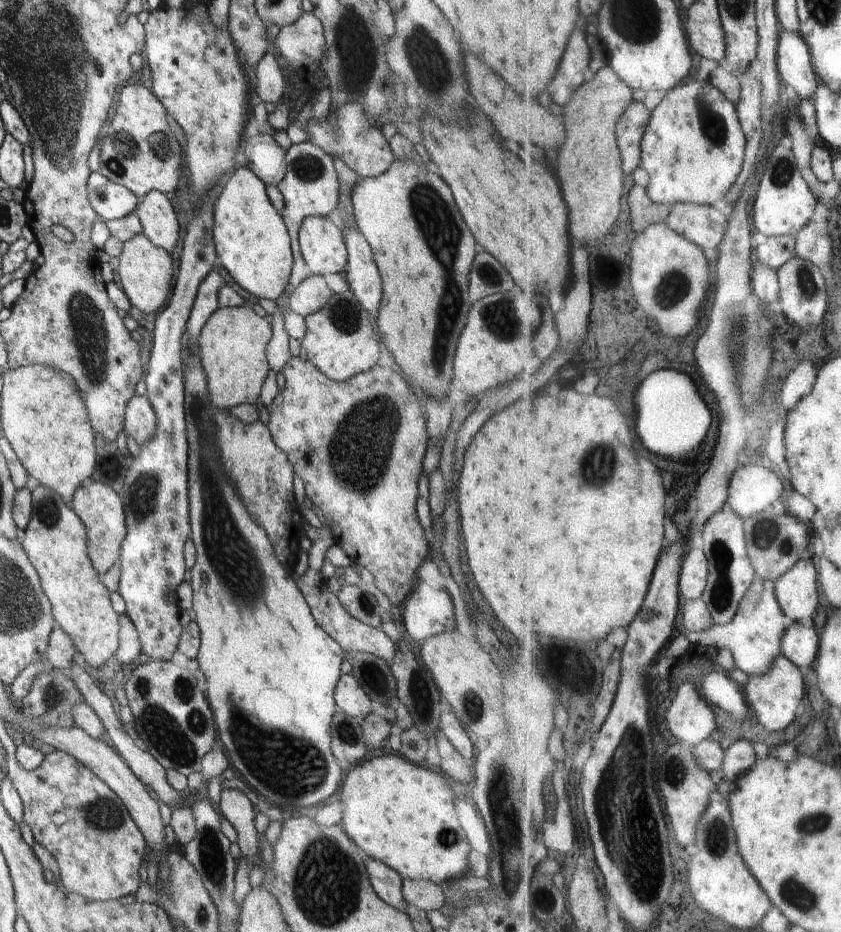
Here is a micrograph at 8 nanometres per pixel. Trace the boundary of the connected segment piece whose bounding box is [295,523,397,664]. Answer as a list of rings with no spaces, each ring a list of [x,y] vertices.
[[[323,523],[319,529],[320,536],[318,536],[318,540],[312,544],[308,552],[309,569],[303,576],[295,577],[296,586],[302,592],[310,608],[312,617],[316,620],[319,628],[322,628],[328,636],[340,644],[345,654],[351,651],[361,651],[362,653],[369,653],[370,655],[376,656],[390,664],[397,652],[395,643],[381,629],[363,624],[348,614],[340,605],[337,596],[331,592],[328,580],[324,579],[324,576],[320,573],[326,552],[328,548],[335,545],[335,541],[326,524]]]

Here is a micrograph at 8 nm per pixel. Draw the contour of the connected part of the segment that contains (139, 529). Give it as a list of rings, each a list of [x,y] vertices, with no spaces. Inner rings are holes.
[[[219,187],[215,189],[215,191],[211,191],[202,201],[198,202],[198,210],[196,210],[196,214],[194,214],[194,218],[190,220],[190,224],[188,224],[188,232],[186,232],[186,236],[184,236],[184,248],[182,248],[182,257],[180,260],[180,275],[178,276],[178,280],[176,280],[176,287],[172,290],[172,298],[170,298],[170,304],[168,306],[164,306],[164,309],[160,310],[157,314],[155,328],[154,328],[154,346],[152,348],[150,359],[148,360],[148,369],[145,372],[145,378],[143,381],[146,383],[146,397],[149,398],[149,402],[155,411],[157,416],[157,428],[152,436],[152,439],[149,440],[148,443],[145,443],[143,447],[140,448],[140,454],[134,458],[134,462],[130,464],[128,467],[128,472],[126,473],[126,478],[124,478],[124,500],[126,500],[126,518],[125,524],[127,527],[127,536],[125,540],[122,542],[119,551],[119,560],[118,565],[122,569],[122,575],[120,576],[120,587],[118,588],[118,593],[124,599],[126,603],[126,612],[125,614],[132,620],[134,624],[135,630],[137,631],[137,636],[139,639],[140,645],[140,652],[144,653],[147,657],[152,658],[154,661],[170,661],[171,657],[175,652],[178,651],[178,646],[180,643],[181,635],[183,634],[184,628],[180,623],[181,618],[181,609],[179,608],[179,599],[177,596],[177,589],[178,586],[184,581],[185,575],[185,543],[191,539],[191,529],[189,526],[189,498],[187,496],[187,437],[185,434],[186,431],[186,422],[185,422],[185,411],[184,411],[184,402],[185,402],[185,387],[183,384],[183,362],[182,362],[182,355],[184,352],[184,334],[186,331],[186,324],[188,318],[190,317],[194,300],[197,296],[197,291],[199,290],[200,284],[204,281],[204,278],[210,273],[210,270],[213,270],[215,264],[218,264],[217,255],[215,252],[215,243],[213,240],[213,214],[212,214],[212,202],[214,202],[214,198],[219,191]]]

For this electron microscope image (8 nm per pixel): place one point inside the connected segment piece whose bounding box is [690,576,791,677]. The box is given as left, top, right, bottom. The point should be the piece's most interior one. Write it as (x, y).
(755, 637)

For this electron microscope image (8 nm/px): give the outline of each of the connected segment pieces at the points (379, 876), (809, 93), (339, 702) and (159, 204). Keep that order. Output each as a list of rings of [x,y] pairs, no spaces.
[[[365,856],[364,865],[375,894],[385,904],[406,913],[409,904],[403,898],[401,877],[382,862],[373,860],[368,856]]]
[[[783,30],[778,63],[782,79],[790,87],[791,92],[796,92],[799,101],[815,101],[822,81],[815,70],[811,47],[800,34],[793,34]]]
[[[343,674],[334,692],[335,704],[347,716],[366,716],[371,713],[371,699],[351,675]]]
[[[154,190],[148,192],[135,214],[148,241],[171,253],[180,236],[180,224],[166,195]]]

